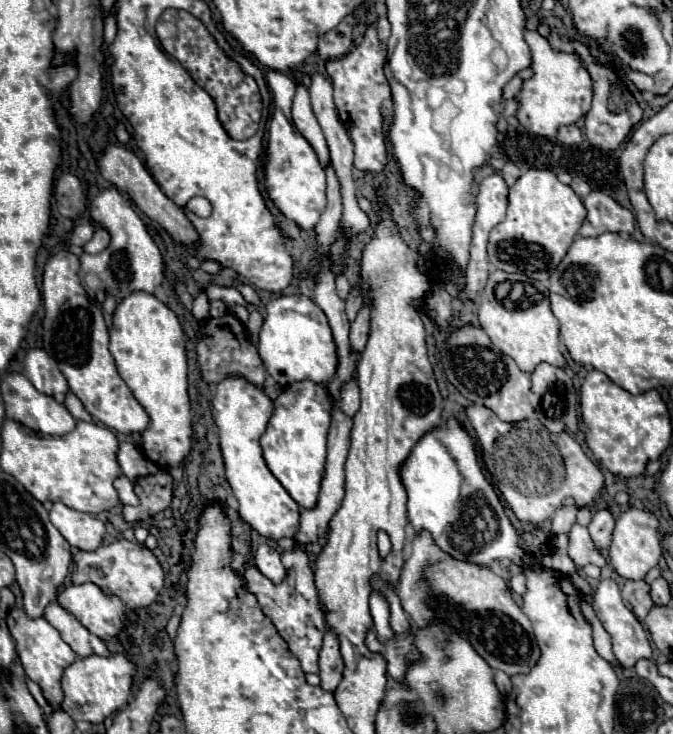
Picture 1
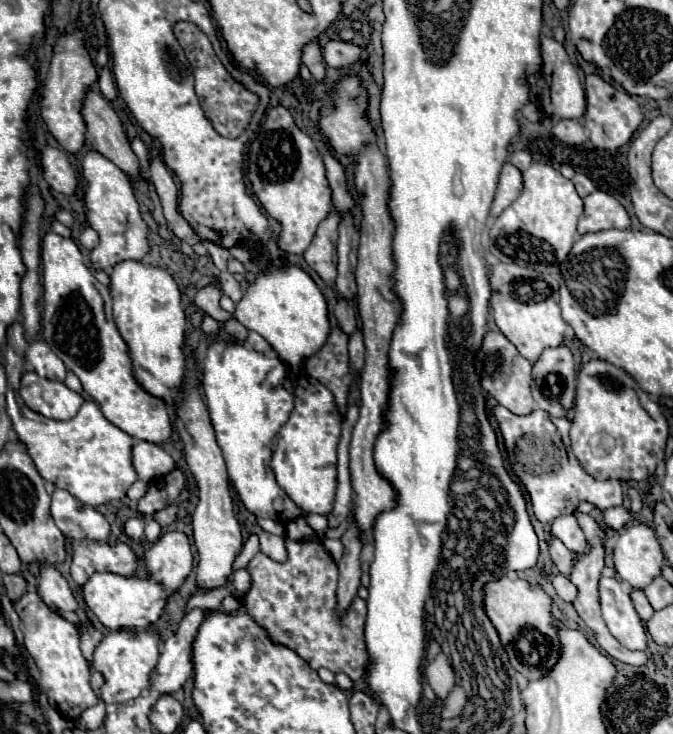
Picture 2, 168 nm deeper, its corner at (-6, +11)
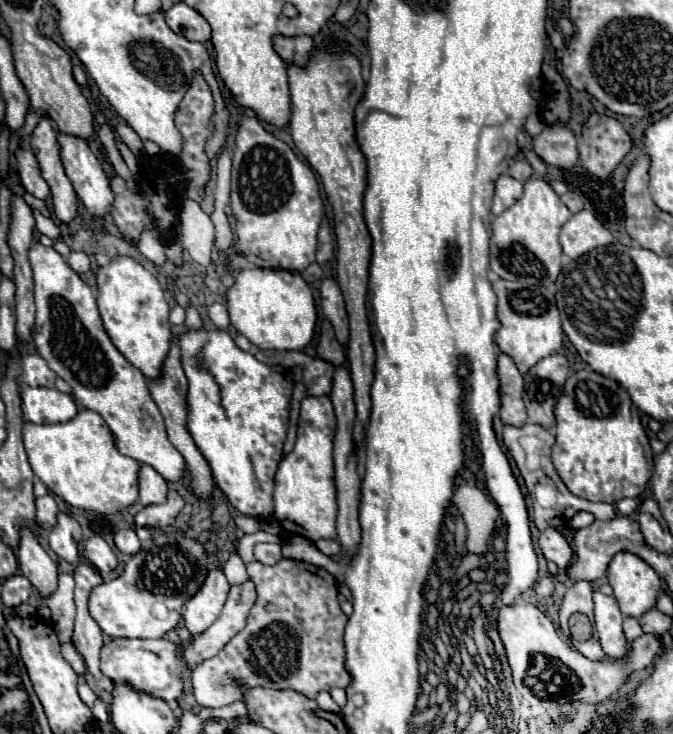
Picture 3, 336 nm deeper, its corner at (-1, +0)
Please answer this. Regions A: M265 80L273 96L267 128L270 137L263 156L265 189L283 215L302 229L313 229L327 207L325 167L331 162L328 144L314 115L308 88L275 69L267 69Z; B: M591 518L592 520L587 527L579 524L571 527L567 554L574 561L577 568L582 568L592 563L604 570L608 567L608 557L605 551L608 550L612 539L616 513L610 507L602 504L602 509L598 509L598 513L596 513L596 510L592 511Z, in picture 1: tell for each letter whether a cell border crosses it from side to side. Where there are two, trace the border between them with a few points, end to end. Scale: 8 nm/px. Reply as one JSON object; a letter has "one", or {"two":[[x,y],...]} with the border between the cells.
{"A":{"two":[[296,83],[290,108],[290,121],[314,149],[319,163],[324,168]]},"B":{"two":[[587,527],[591,540],[599,549],[604,551]]}}

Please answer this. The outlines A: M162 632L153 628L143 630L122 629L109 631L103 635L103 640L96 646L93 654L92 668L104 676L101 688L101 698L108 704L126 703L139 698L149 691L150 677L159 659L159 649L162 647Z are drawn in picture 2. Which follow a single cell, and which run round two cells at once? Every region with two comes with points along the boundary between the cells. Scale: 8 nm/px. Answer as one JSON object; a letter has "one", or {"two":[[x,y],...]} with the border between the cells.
{"A":"one"}

